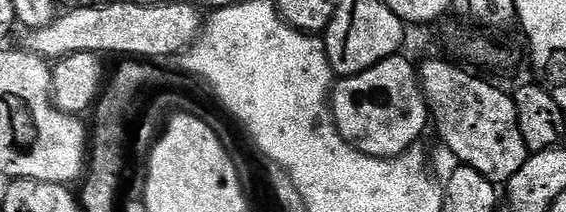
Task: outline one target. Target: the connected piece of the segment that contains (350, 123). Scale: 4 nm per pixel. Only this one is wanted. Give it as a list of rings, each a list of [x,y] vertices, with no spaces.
[[[400,53],[394,54],[362,73],[341,78],[332,88],[330,106],[336,130],[351,147],[375,159],[397,159],[402,152],[417,146],[421,142],[420,134],[424,126],[430,123],[428,102],[424,99],[424,88],[420,86],[417,68],[414,63],[412,67],[411,61],[402,56]]]

